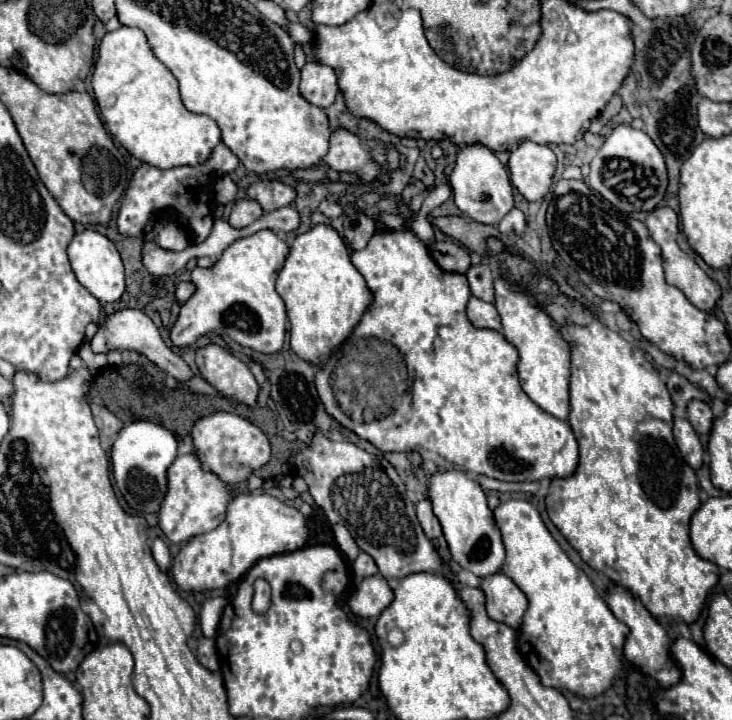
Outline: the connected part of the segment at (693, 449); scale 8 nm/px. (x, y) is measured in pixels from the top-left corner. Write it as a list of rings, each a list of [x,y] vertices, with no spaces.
[[[675,418],[673,434],[675,434],[675,442],[677,442],[677,448],[679,448],[681,456],[683,456],[683,460],[693,470],[699,470],[701,464],[703,464],[703,446],[701,446],[699,436],[695,434],[693,426],[689,424],[689,420]]]

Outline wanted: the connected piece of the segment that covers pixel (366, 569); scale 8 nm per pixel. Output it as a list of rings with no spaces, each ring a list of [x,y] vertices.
[[[361,552],[361,554],[357,556],[357,560],[353,562],[353,574],[355,574],[357,578],[367,578],[367,576],[375,576],[375,574],[377,574],[377,566],[375,566],[373,558],[371,558],[369,554]]]

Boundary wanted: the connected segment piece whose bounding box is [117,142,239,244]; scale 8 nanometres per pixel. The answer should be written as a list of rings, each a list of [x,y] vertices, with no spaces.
[[[219,142],[215,150],[209,154],[209,158],[197,166],[177,166],[169,170],[155,168],[151,164],[141,164],[123,196],[119,216],[117,216],[117,228],[123,236],[135,238],[143,236],[143,228],[149,224],[153,216],[159,216],[161,210],[173,210],[177,212],[179,220],[189,228],[191,232],[191,244],[199,244],[207,238],[211,226],[213,226],[213,212],[215,212],[215,200],[211,190],[207,188],[213,178],[233,172],[239,166],[239,158],[223,144]]]

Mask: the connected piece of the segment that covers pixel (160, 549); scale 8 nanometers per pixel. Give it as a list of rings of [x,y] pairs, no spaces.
[[[157,538],[157,540],[153,542],[153,546],[151,546],[151,552],[153,552],[153,558],[155,558],[159,570],[161,570],[161,572],[167,572],[169,566],[171,566],[171,554],[169,554],[169,550],[167,550],[167,544],[165,544],[161,538]]]

